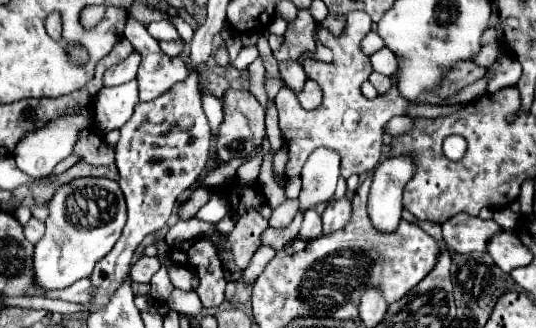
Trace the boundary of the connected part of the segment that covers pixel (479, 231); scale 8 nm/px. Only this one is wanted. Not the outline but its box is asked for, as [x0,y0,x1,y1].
[441,213,503,253]

